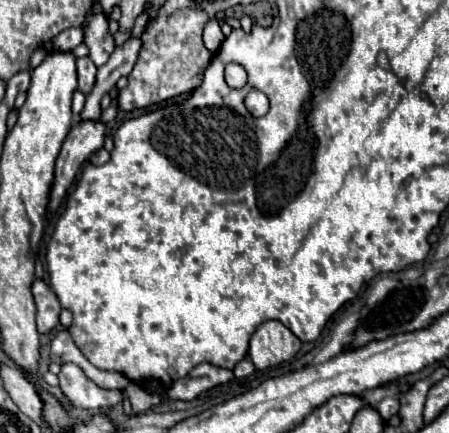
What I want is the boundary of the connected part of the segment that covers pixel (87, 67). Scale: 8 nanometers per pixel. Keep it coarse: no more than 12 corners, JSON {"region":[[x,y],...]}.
{"region":[[88,56],[78,58],[78,90],[90,94],[96,66]]}

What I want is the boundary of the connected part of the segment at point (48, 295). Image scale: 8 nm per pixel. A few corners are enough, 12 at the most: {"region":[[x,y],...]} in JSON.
{"region":[[36,278],[32,296],[38,332],[58,326],[60,302],[50,286]]}

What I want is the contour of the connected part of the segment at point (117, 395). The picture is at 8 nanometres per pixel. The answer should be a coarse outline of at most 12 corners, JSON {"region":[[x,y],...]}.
{"region":[[76,364],[58,378],[64,396],[78,408],[108,408],[120,390],[96,386]]}

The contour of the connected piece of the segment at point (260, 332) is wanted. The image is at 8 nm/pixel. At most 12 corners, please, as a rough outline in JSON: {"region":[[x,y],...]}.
{"region":[[282,322],[252,334],[248,356],[256,370],[292,360],[302,342]]}

